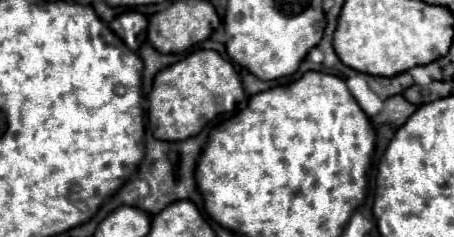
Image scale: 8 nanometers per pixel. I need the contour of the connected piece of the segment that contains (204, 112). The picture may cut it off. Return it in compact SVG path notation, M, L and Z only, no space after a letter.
M194 50L190 52L184 60L160 70L154 78L154 88L152 92L148 94L148 120L150 120L150 128L152 128L152 134L154 138L158 136L158 140L168 140L168 142L174 142L174 140L186 140L188 136L198 136L200 130L210 122L214 120L218 114L222 112L232 112L236 110L236 106L246 98L244 94L244 88L242 88L242 82L234 70L234 66L224 60L218 52L214 50Z

